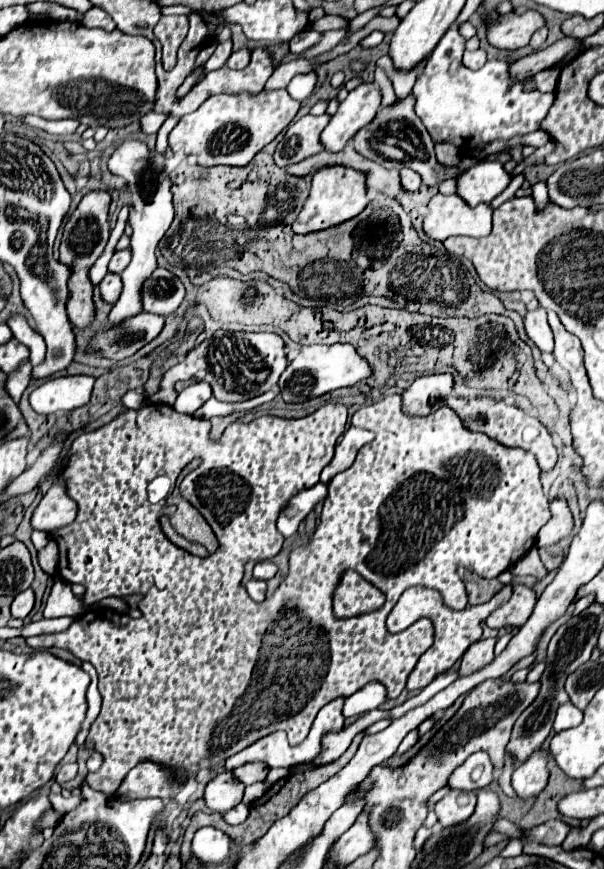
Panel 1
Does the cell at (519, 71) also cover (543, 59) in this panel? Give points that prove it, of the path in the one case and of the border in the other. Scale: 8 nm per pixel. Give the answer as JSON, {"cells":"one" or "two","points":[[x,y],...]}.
{"cells":"one","points":[[531,63]]}

